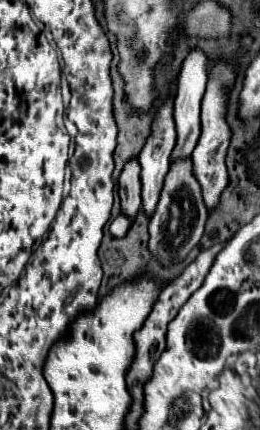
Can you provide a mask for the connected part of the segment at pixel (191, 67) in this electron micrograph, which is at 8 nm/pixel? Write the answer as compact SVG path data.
M192 49L182 61L178 93L174 101L174 121L178 137L172 159L190 155L200 137L200 103L206 91L206 69L208 57L202 49Z

